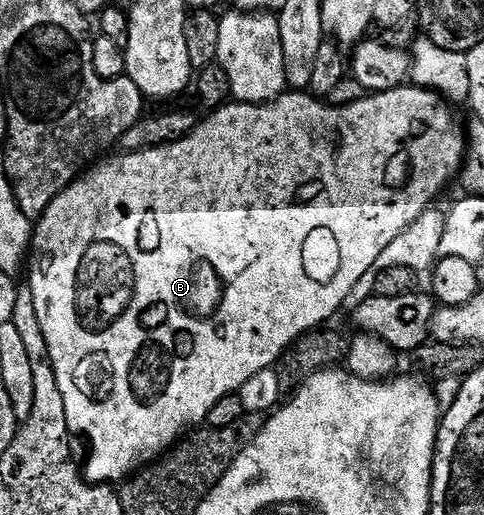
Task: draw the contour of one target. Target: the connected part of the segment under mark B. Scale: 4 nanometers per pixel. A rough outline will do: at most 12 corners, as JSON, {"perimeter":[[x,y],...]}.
{"perimeter":[[417,85],[227,102],[48,205],[32,301],[118,485],[457,176]]}

